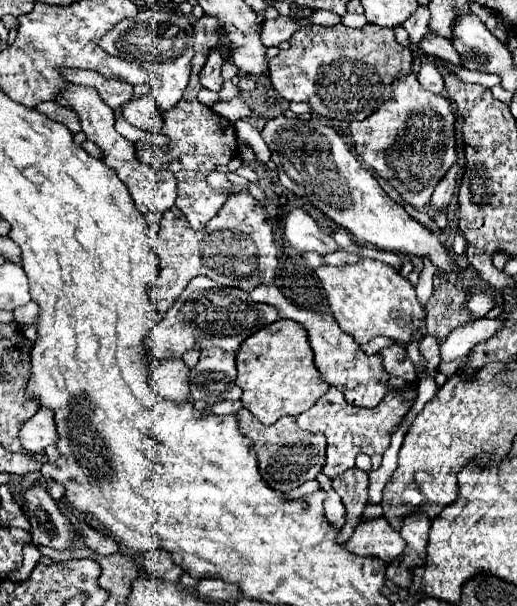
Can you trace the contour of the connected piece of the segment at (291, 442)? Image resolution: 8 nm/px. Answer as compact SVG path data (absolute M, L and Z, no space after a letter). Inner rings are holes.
M239 410L237 416L239 416L241 432L253 440L261 476L269 486L277 488L279 492L291 492L305 480L313 480L317 476L325 460L325 438L321 438L321 434L311 434L297 428L293 418L289 416L279 418L273 426L265 426L257 422L257 418L247 410ZM297 448L299 448L299 454L297 454Z

